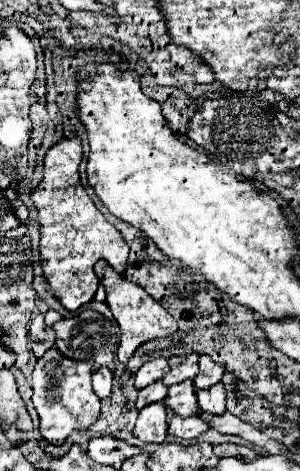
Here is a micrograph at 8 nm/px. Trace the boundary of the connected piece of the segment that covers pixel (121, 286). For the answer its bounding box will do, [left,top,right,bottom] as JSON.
[94,261,178,365]

